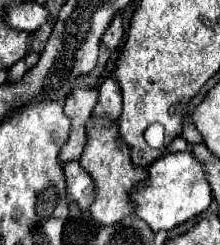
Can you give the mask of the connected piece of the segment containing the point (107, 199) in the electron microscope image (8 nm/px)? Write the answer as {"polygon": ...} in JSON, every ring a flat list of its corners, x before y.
{"polygon":[[99,120,87,122,87,144,81,156,83,168,91,174,95,182,95,202,91,204,89,212,101,226,115,226,117,220,123,220,135,214,135,202,131,200,137,184,147,178,147,170,135,168,127,154,127,146,117,142,117,126,99,124]]}

